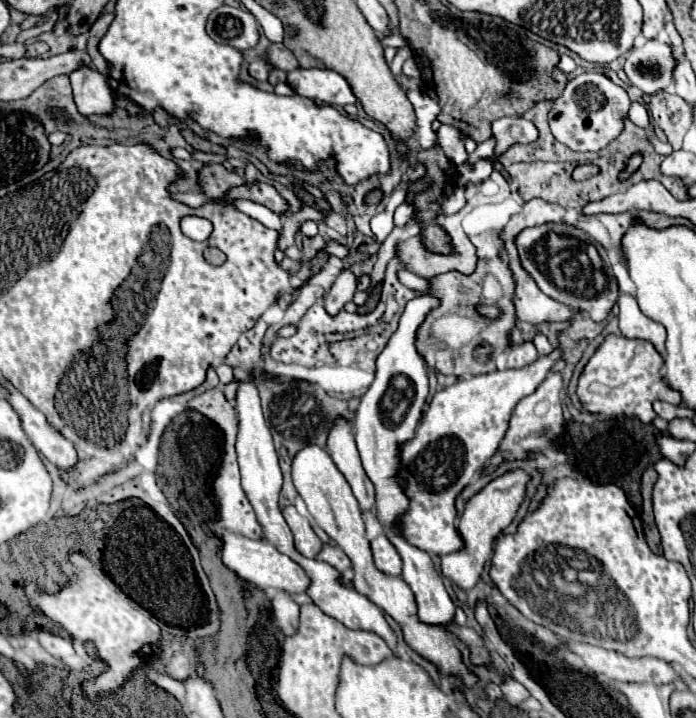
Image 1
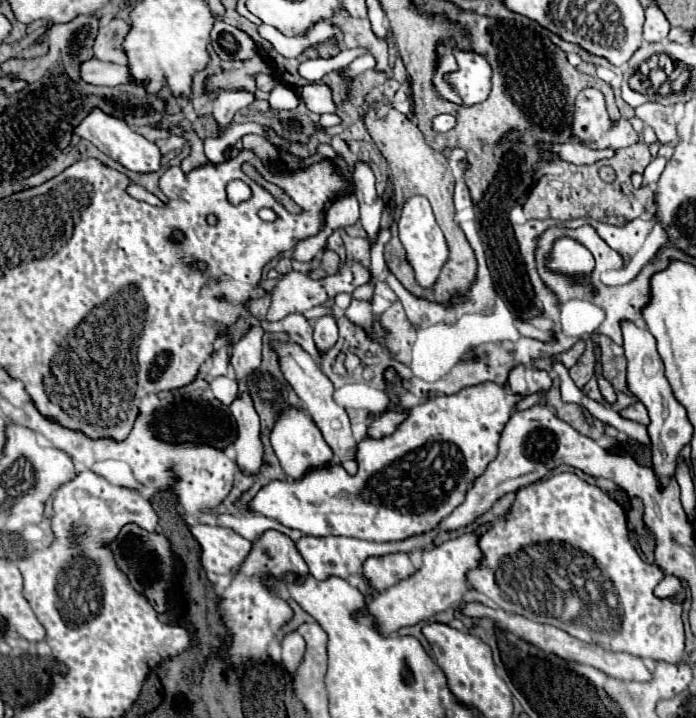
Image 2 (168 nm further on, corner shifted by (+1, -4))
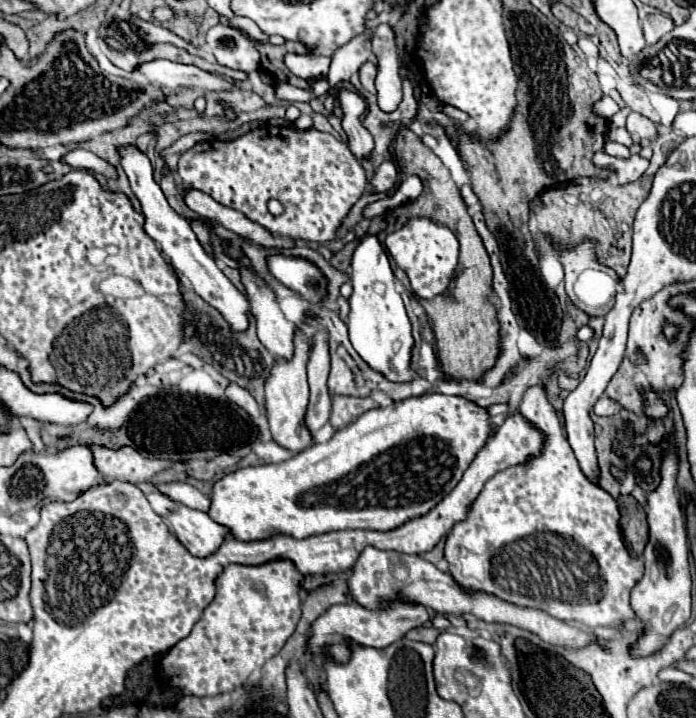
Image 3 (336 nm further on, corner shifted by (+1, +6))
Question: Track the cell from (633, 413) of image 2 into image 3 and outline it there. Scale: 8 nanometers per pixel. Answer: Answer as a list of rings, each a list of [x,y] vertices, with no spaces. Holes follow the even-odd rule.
[[[600,397],[592,411],[594,411],[596,415],[600,415],[600,417],[608,417],[608,415],[616,413],[616,401],[612,401],[612,399],[608,399],[608,397]]]

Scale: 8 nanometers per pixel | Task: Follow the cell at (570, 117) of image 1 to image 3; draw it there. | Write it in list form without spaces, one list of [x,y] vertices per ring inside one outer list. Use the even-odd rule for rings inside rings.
[[[630,113],[628,115],[626,129],[636,139],[654,139],[656,137],[656,125],[650,119],[644,119],[640,113]]]

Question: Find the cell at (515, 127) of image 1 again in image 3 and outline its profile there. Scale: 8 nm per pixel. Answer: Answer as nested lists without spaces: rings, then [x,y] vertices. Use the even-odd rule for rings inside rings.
[[[620,127],[620,129],[610,129],[610,131],[608,131],[608,139],[610,139],[610,141],[618,141],[618,143],[622,143],[622,145],[626,145],[626,147],[632,145],[630,133],[628,133],[624,127]]]

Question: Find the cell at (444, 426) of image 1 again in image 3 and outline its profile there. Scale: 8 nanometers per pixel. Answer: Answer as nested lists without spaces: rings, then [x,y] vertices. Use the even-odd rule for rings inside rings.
[[[442,393],[410,397],[384,409],[366,411],[352,425],[340,429],[330,441],[314,443],[288,461],[228,473],[214,485],[208,515],[220,525],[226,525],[232,537],[242,541],[266,539],[272,533],[290,533],[292,537],[304,539],[340,529],[392,531],[434,509],[458,485],[476,453],[486,445],[490,433],[492,423],[488,409],[470,399]]]

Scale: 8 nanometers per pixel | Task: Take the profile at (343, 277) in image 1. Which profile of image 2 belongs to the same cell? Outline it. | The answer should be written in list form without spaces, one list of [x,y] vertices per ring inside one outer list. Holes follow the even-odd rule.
[[[320,317],[314,323],[314,343],[320,355],[324,355],[328,349],[334,347],[334,343],[338,341],[338,327],[336,327],[336,319],[334,317]]]

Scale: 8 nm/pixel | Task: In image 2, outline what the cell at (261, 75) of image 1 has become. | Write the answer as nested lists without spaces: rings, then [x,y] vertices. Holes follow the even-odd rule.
[[[224,91],[224,93],[220,93],[212,101],[212,109],[214,109],[212,115],[214,115],[214,121],[216,121],[218,129],[220,131],[228,129],[236,111],[244,109],[252,101],[254,101],[254,95],[248,93],[248,91]]]

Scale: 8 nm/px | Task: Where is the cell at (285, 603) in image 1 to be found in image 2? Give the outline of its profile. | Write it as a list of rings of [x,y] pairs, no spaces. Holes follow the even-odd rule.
[[[298,631],[294,633],[288,633],[282,641],[282,667],[292,675],[296,677],[296,671],[302,663],[302,657],[304,657],[304,651],[306,651],[306,643],[302,639],[302,635]]]

